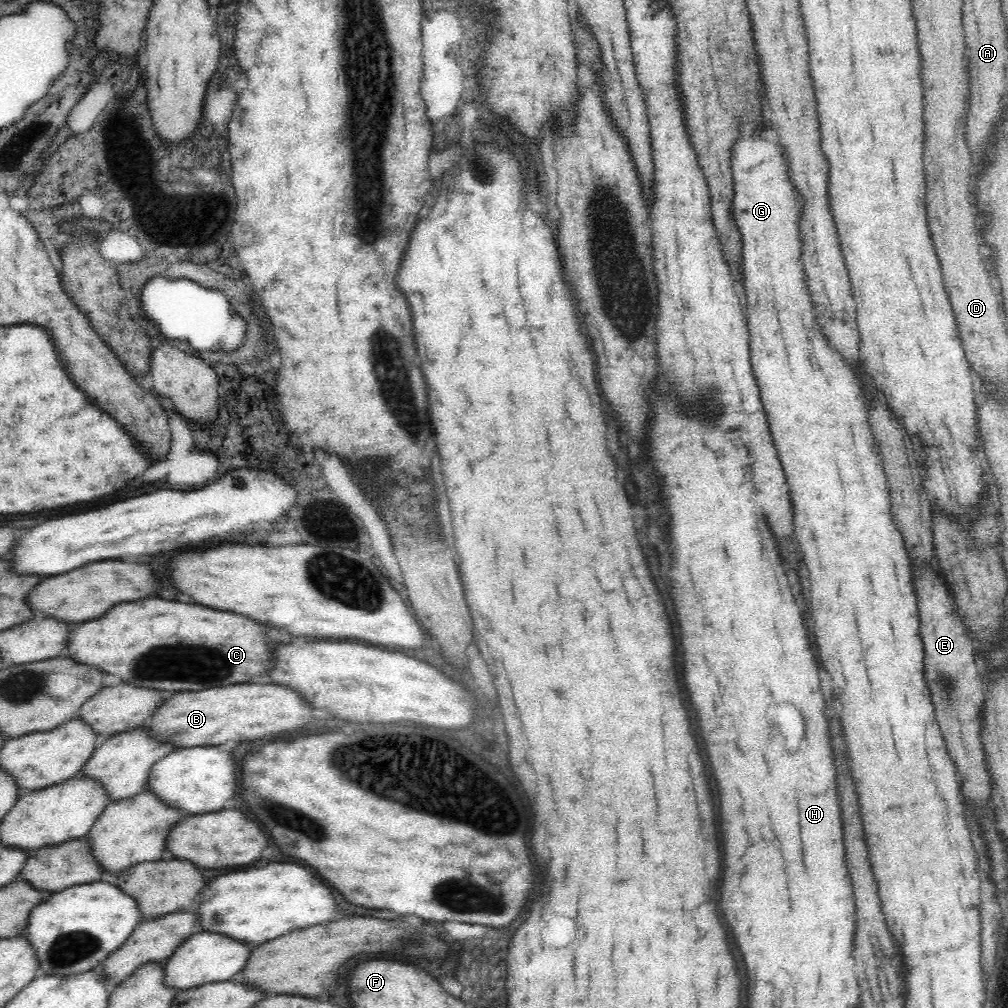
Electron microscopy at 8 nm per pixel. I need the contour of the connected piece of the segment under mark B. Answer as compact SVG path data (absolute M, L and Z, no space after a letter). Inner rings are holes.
M236 684L236 686L218 686L210 690L198 690L198 692L182 692L176 694L170 700L164 700L164 704L156 710L154 716L150 716L151 722L146 725L152 735L180 747L218 746L224 742L240 742L240 740L258 740L268 738L282 732L294 732L298 728L308 728L312 722L316 722L316 716L302 694L288 686L280 684Z

